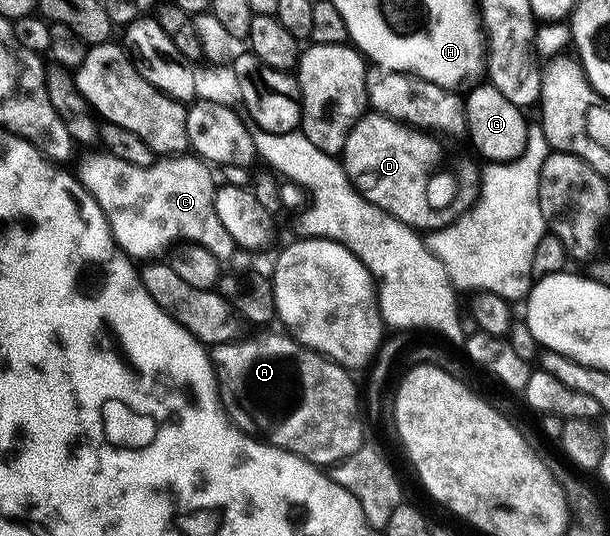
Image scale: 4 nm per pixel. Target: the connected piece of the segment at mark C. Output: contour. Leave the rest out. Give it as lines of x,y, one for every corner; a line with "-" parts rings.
108,153
100,154
82,161
79,178
95,197
99,209
103,209
114,241
130,259
152,260
174,241
203,245
222,261
231,257
235,244
223,221
219,221
219,213
215,213
215,182
210,164
186,153
161,157
149,167
139,167

